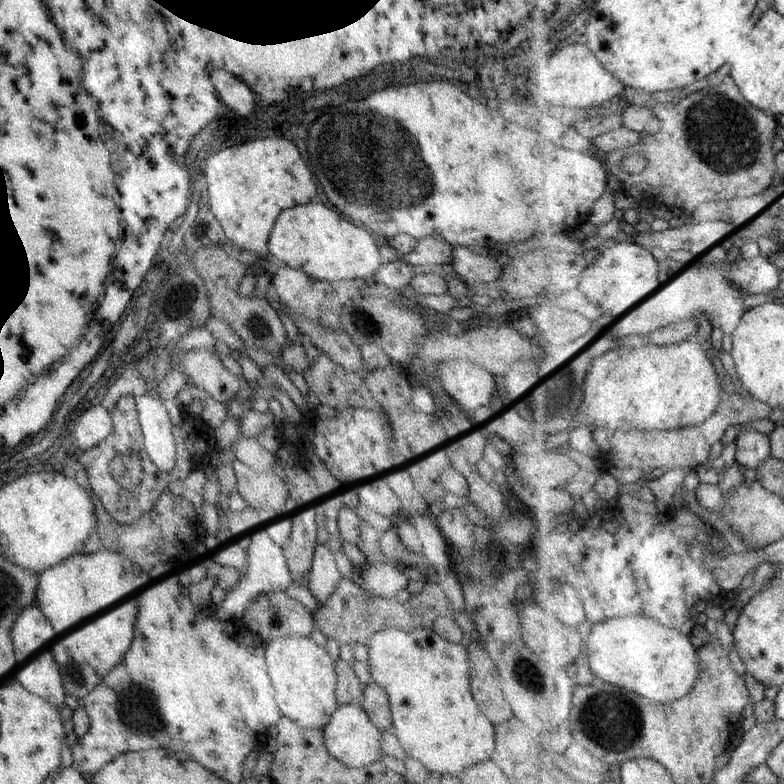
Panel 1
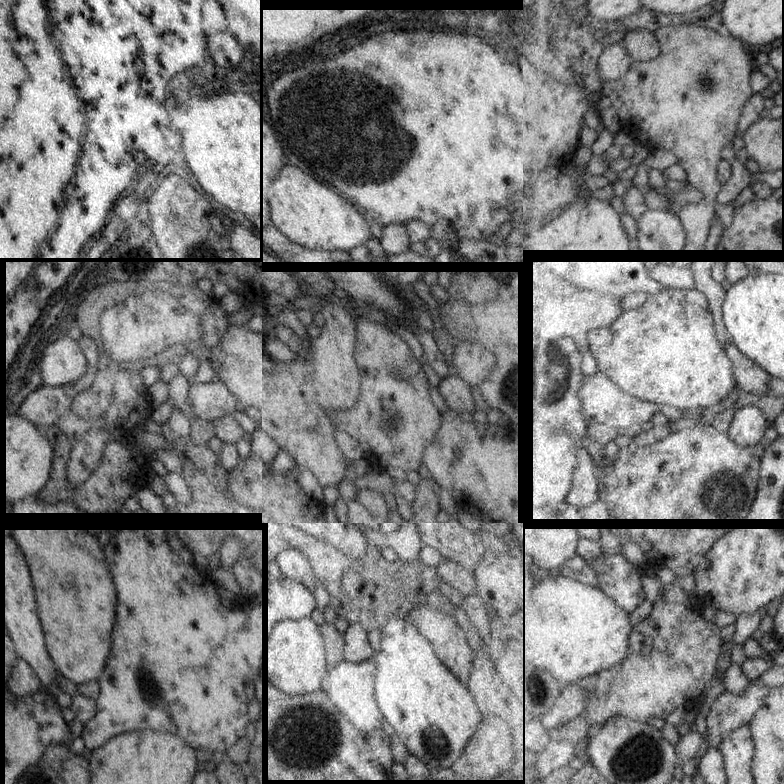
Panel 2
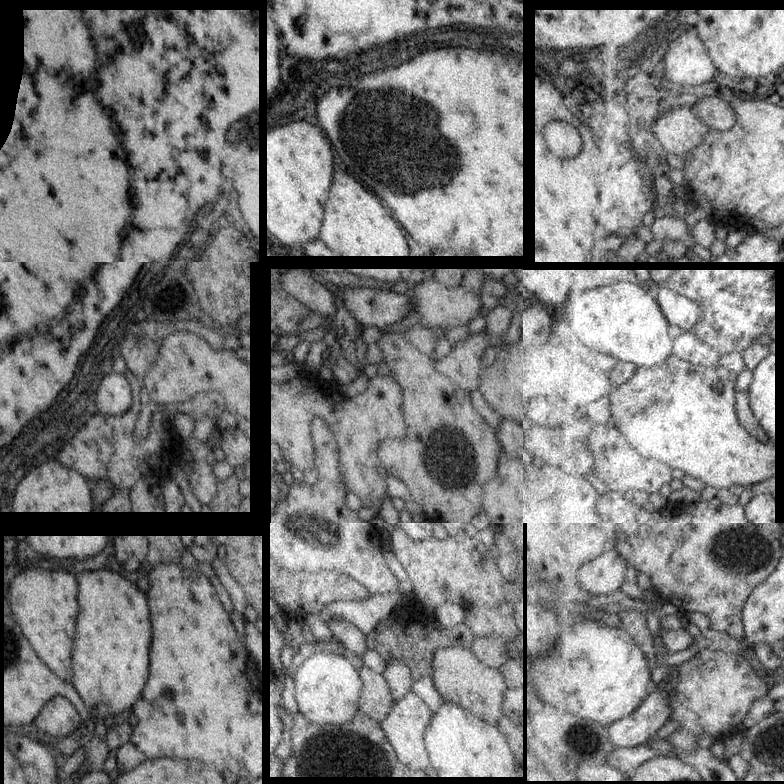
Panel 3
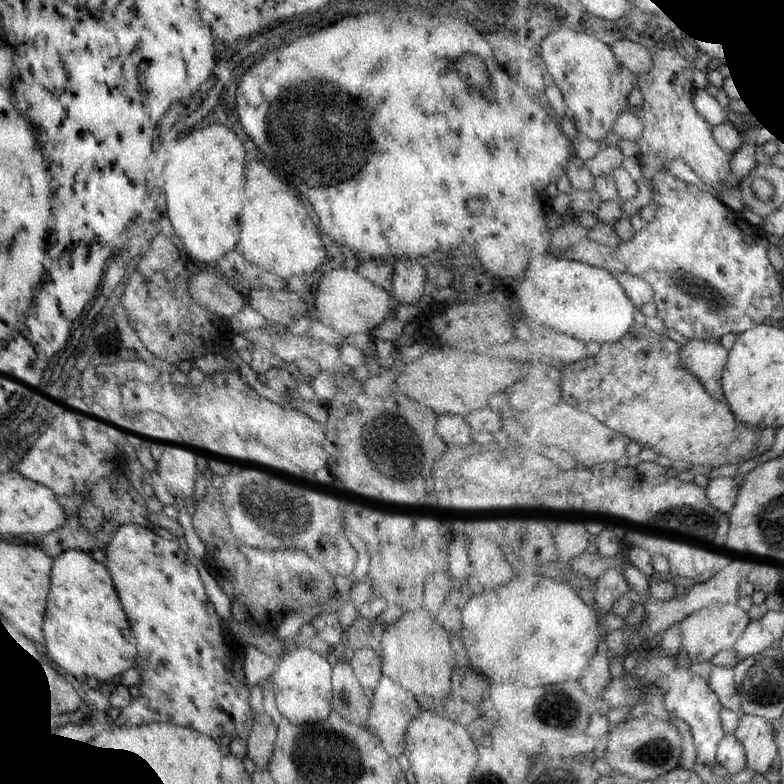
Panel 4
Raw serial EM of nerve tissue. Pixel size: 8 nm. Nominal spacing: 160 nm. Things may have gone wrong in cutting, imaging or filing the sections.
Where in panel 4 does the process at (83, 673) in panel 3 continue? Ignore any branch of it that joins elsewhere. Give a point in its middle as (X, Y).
(87, 637)

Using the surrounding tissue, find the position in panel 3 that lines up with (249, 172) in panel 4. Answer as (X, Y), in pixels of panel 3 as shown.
(329, 169)

